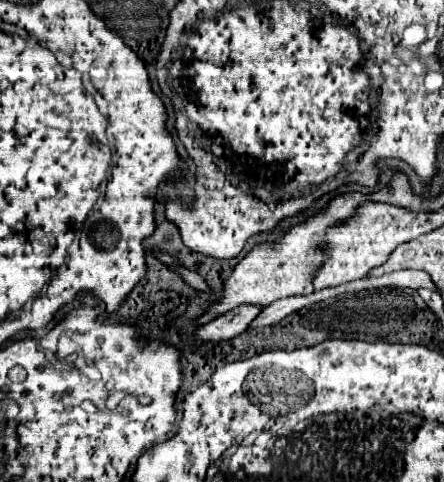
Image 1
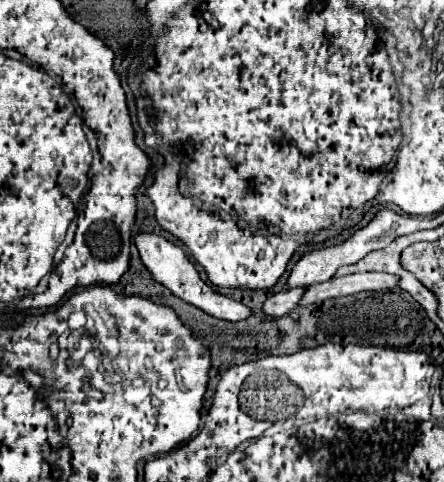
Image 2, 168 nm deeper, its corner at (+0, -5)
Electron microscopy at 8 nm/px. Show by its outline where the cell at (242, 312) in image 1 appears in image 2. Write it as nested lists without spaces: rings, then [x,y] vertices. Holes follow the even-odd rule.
[[[296,288],[296,290],[284,290],[278,294],[272,294],[264,304],[262,304],[262,312],[266,318],[280,318],[284,314],[288,314],[290,310],[296,308],[296,300],[300,300],[300,292],[304,292],[304,288]]]

